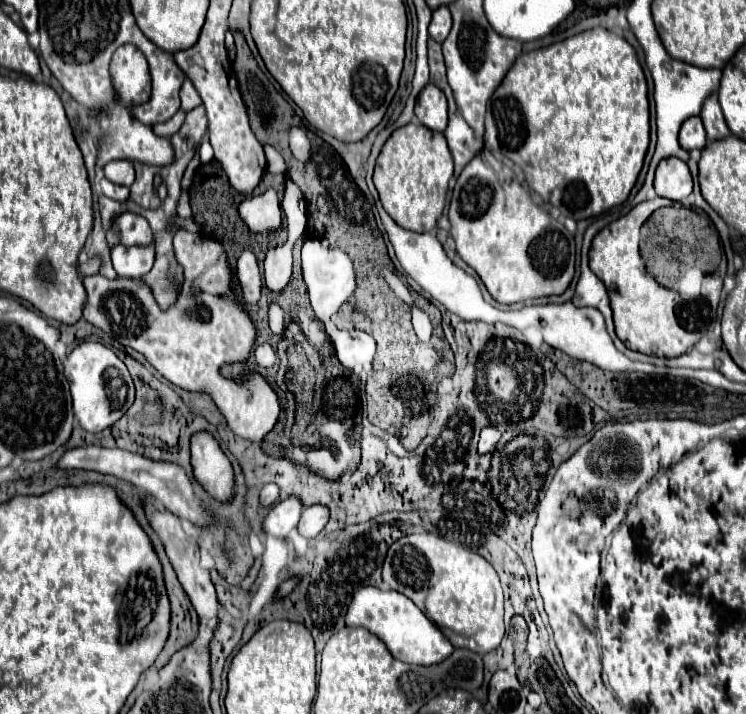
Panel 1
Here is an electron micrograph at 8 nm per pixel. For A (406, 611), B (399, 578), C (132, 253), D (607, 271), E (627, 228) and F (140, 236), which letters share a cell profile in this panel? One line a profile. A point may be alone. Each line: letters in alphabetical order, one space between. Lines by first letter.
A
B
C
D E
F

